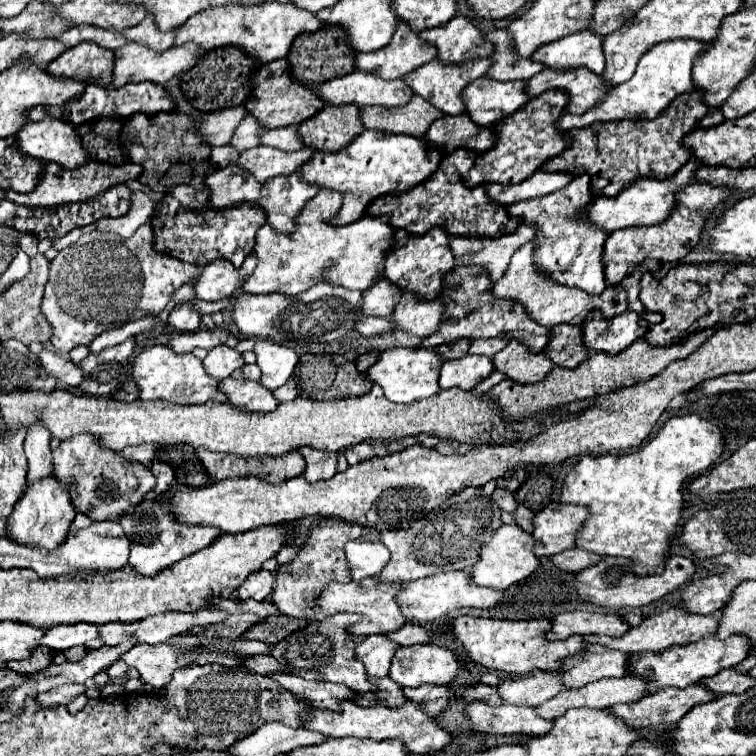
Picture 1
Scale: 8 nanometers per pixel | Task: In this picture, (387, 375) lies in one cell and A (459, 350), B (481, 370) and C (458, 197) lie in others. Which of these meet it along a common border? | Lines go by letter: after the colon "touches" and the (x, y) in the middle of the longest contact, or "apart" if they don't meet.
A: touches (438, 355)
B: touches (438, 376)
C: apart

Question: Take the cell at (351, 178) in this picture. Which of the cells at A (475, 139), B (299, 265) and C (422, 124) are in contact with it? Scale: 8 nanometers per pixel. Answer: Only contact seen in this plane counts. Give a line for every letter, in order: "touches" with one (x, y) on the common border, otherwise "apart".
A: touches (433, 146)
B: touches (339, 209)
C: touches (395, 133)

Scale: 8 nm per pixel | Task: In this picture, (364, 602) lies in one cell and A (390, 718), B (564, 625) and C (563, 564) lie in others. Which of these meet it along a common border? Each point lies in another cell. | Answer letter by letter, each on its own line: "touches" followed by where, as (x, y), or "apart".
A: apart
B: apart
C: apart

